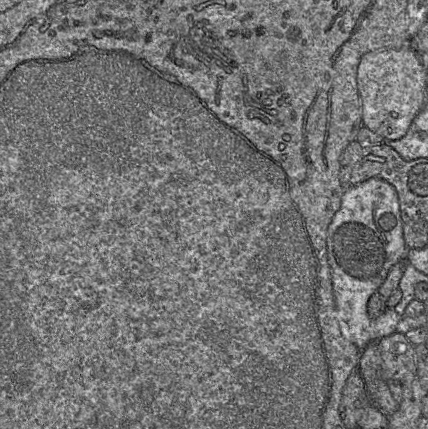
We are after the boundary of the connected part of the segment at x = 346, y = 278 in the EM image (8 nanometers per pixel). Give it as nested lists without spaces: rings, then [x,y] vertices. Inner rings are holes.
[[[370,178],[345,188],[340,208],[328,226],[328,263],[340,328],[361,351],[372,341],[401,331],[403,316],[393,308],[387,307],[378,318],[371,319],[367,304],[385,281],[391,267],[407,261],[408,249],[403,238],[398,194],[390,183],[381,178]]]

